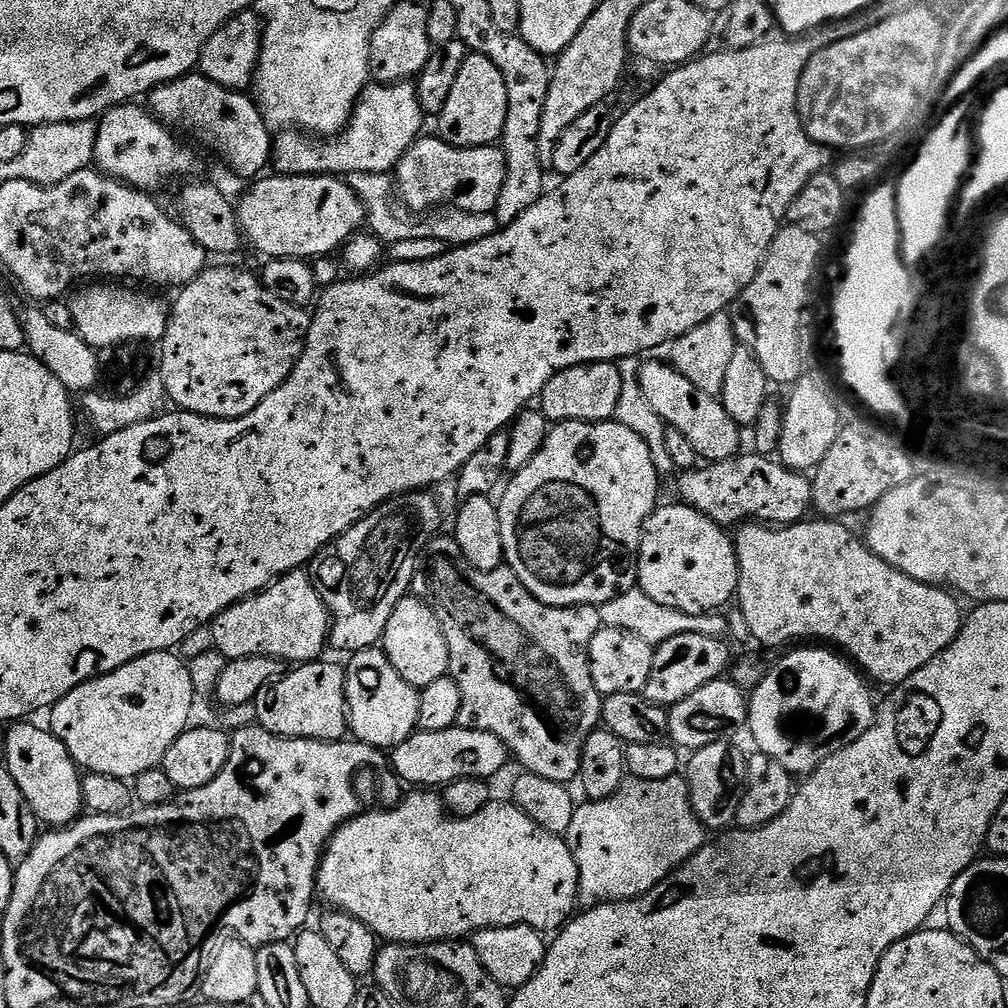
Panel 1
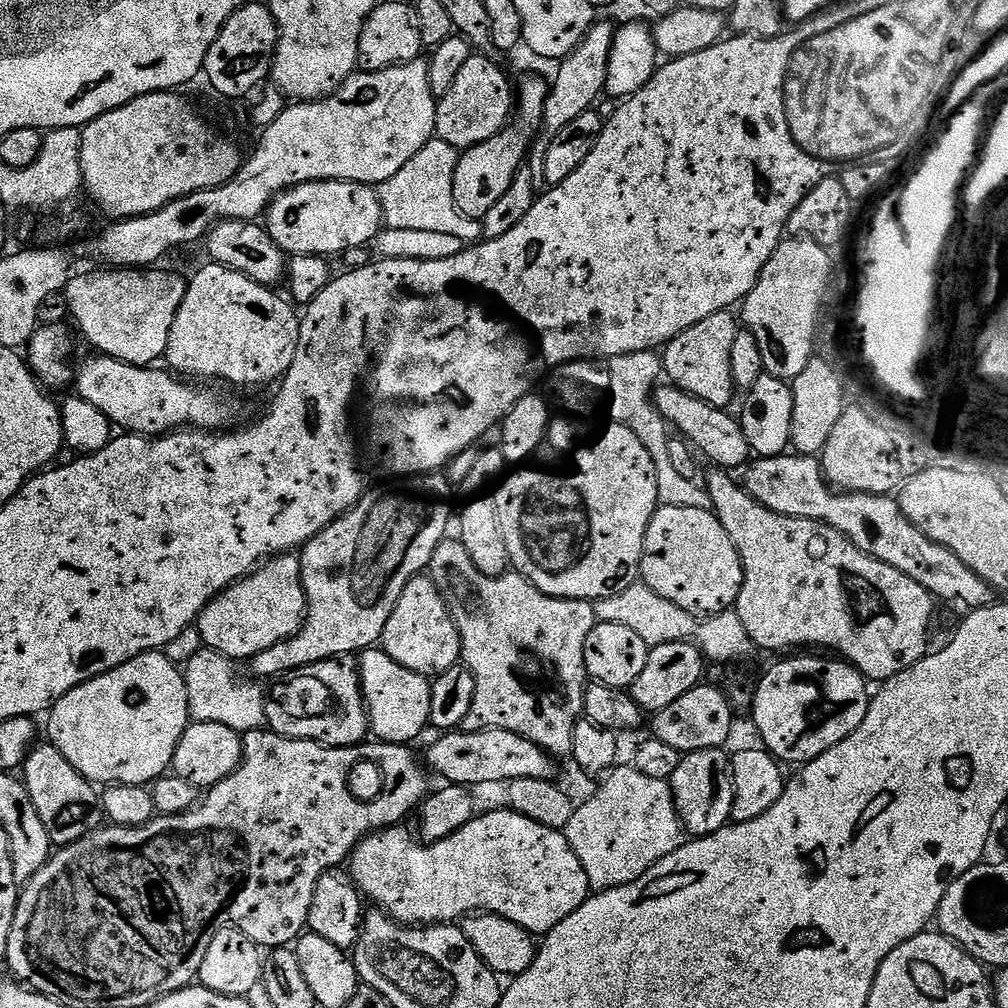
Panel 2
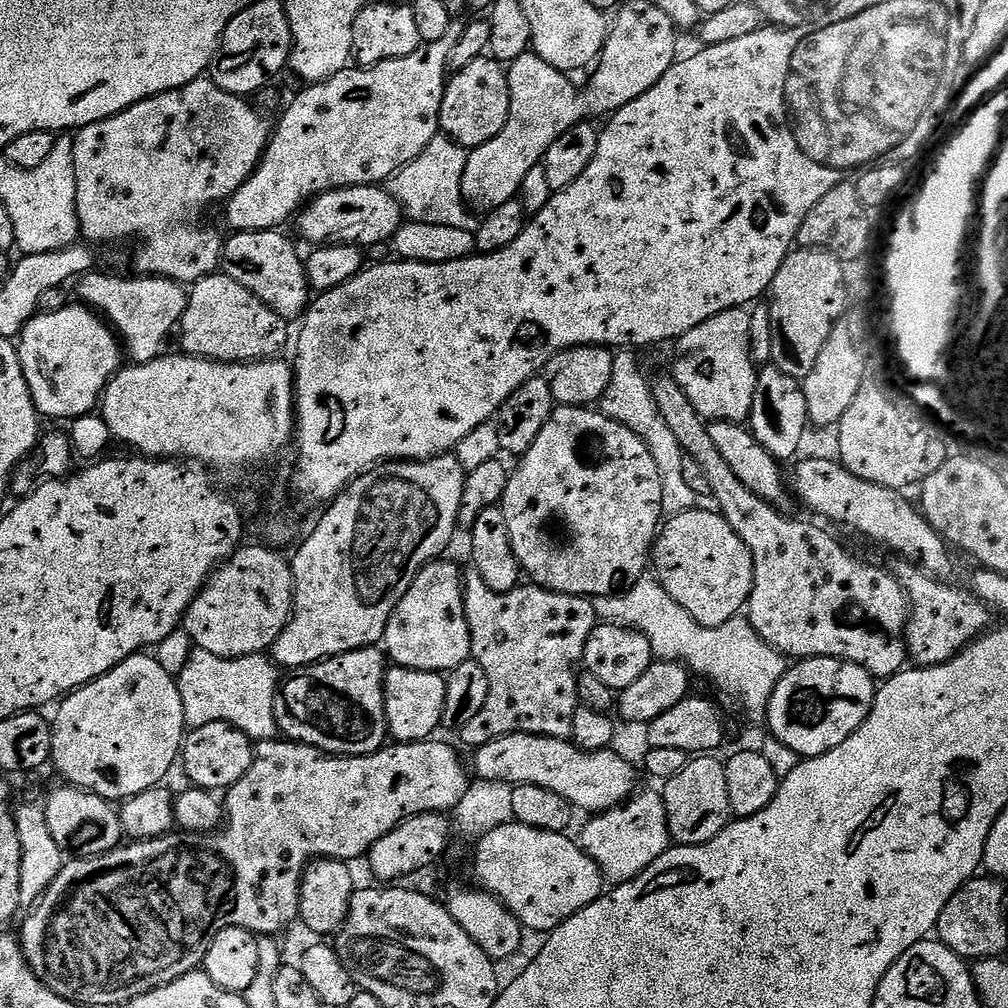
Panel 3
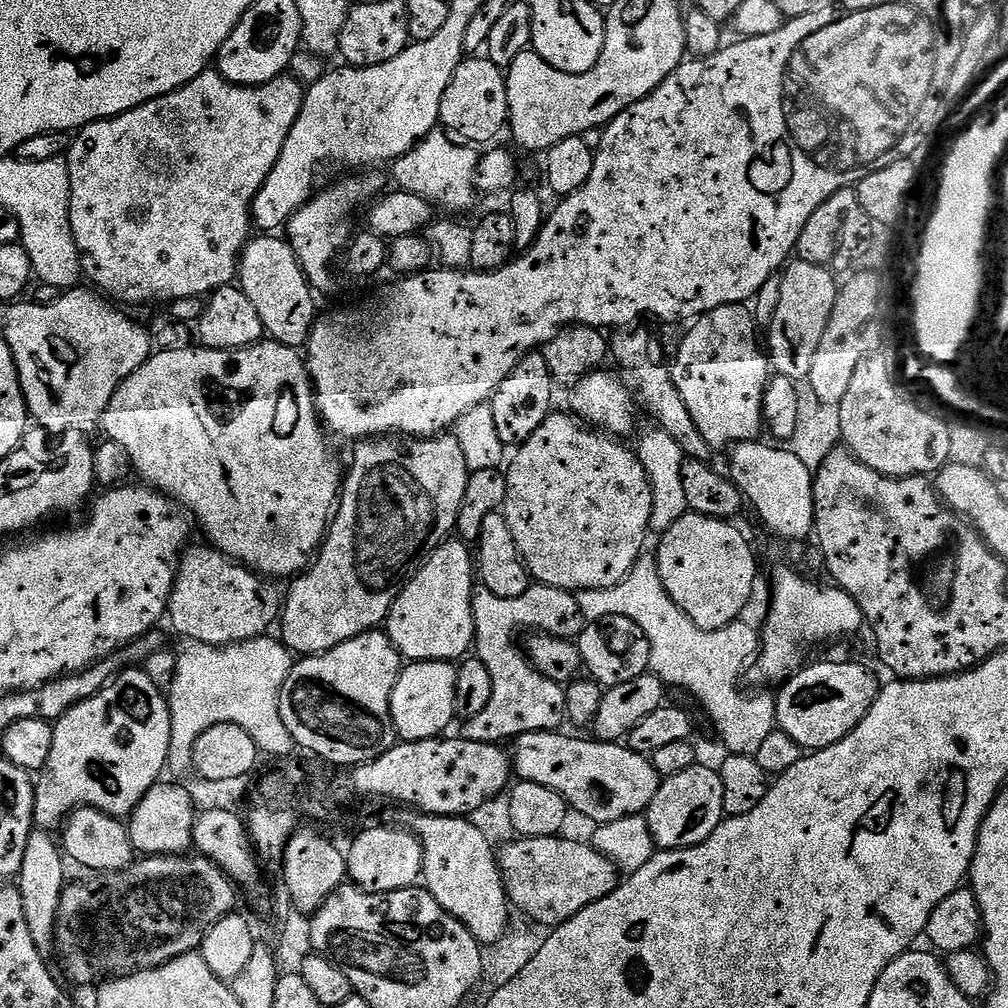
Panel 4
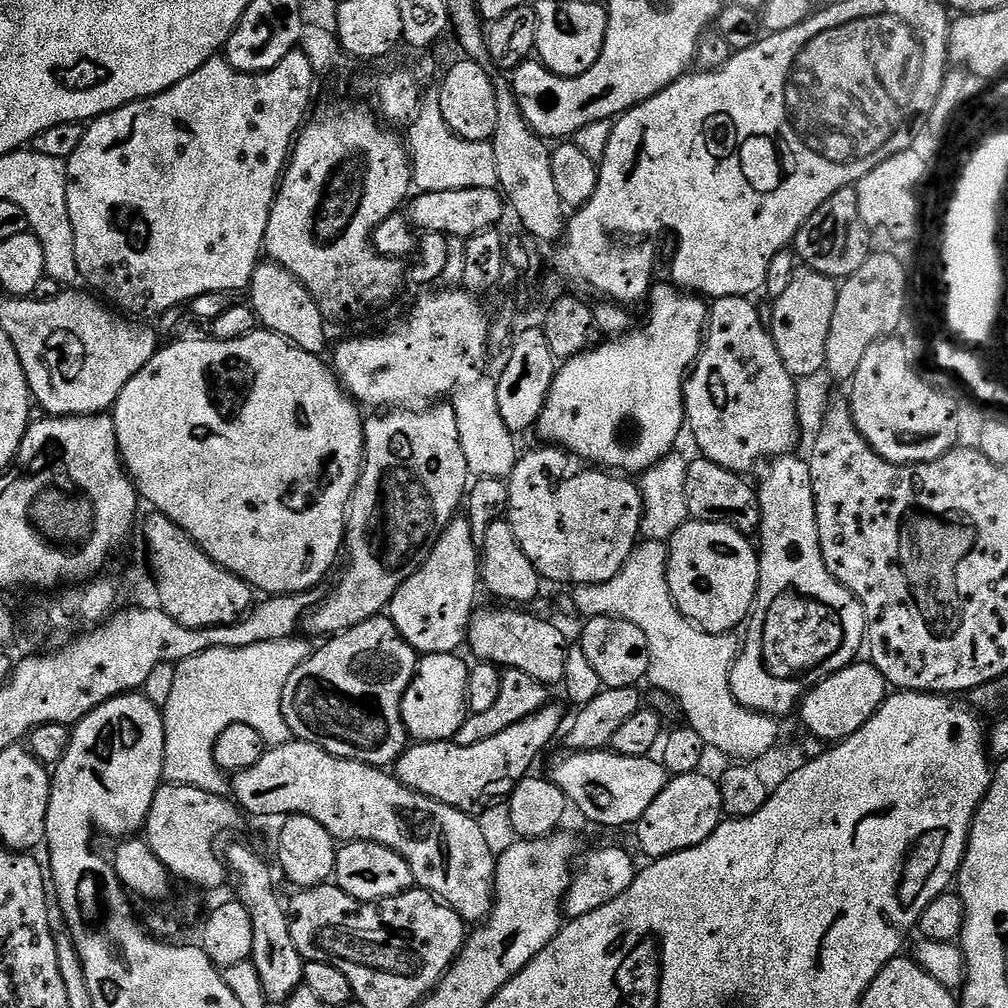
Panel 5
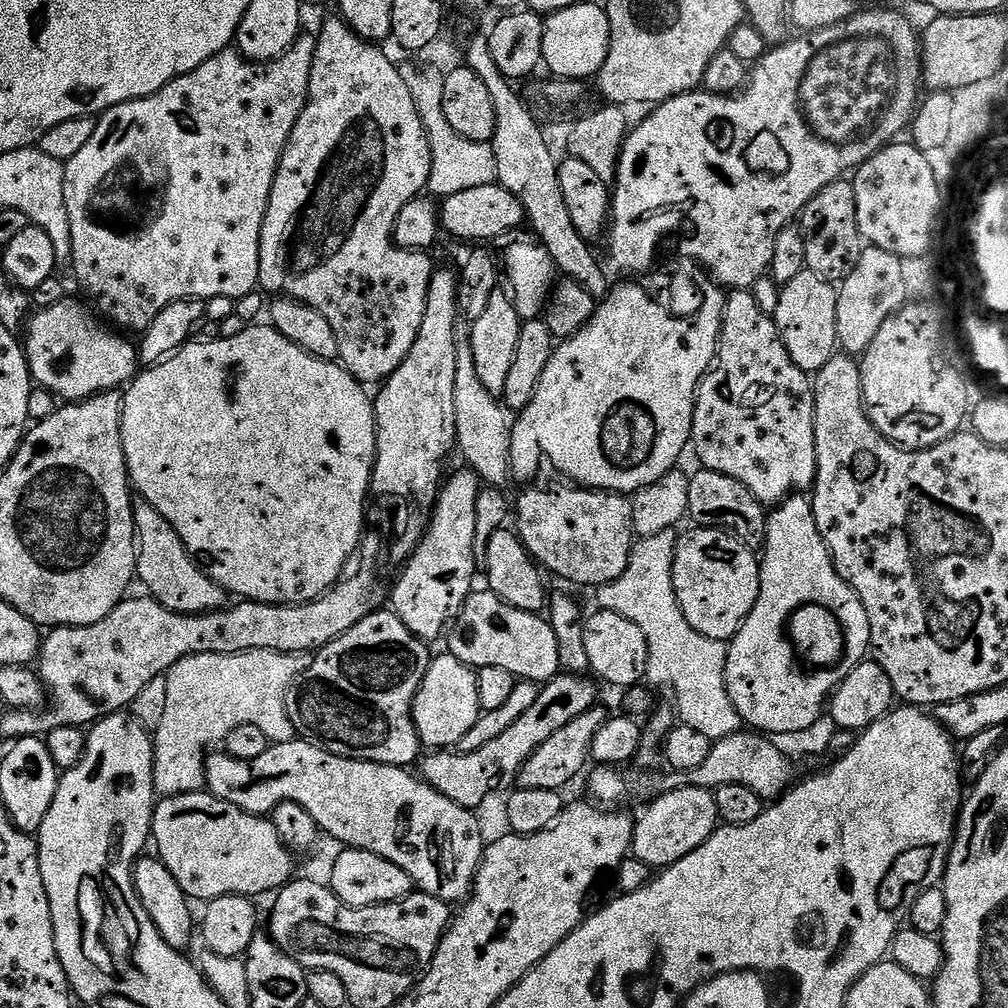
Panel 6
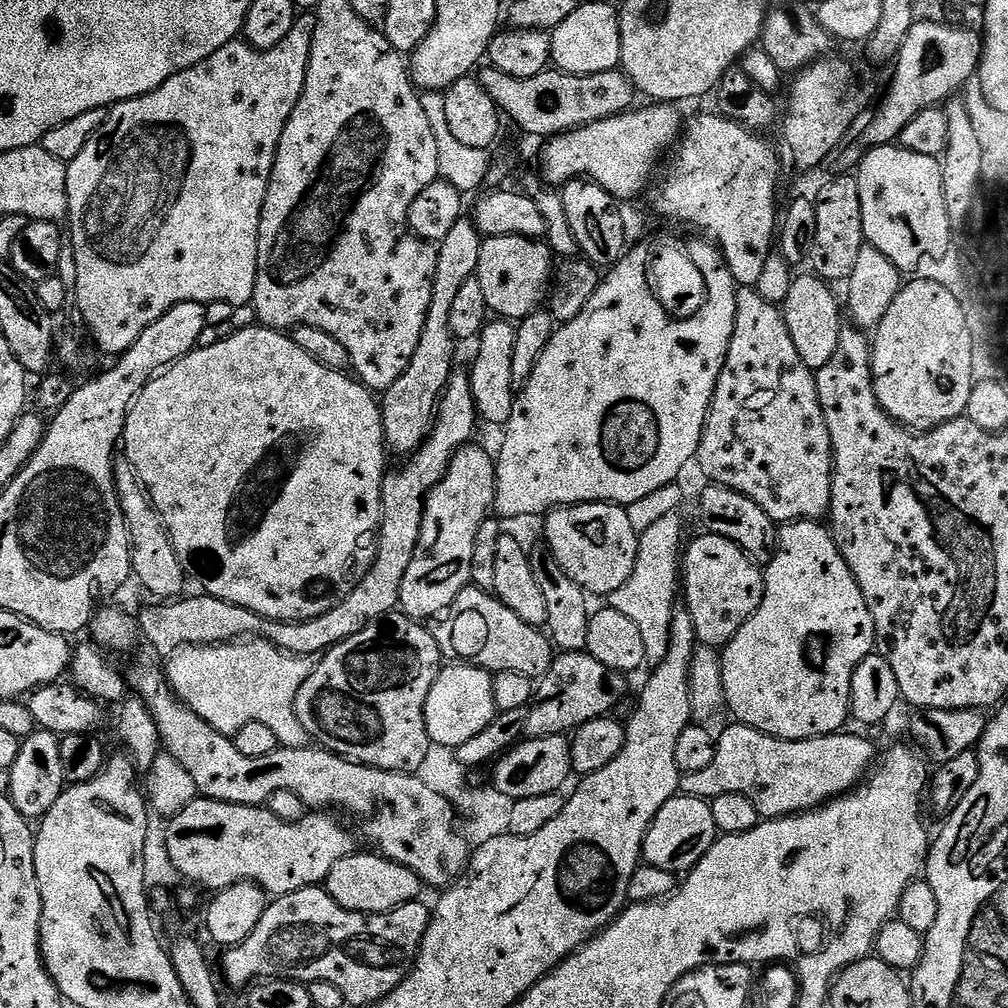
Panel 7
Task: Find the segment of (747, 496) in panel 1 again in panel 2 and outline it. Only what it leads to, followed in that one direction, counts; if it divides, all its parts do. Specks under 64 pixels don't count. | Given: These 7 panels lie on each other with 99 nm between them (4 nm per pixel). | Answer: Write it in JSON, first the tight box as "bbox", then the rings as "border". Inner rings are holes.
{"bbox":[742,454,998,610],"border":[[[785,454],[753,459],[743,469],[742,483],[752,497],[762,502],[762,506],[778,514],[829,524],[850,538],[850,542],[854,542],[854,546],[867,556],[886,562],[886,566],[894,566],[894,570],[902,570],[906,578],[914,578],[914,582],[918,582],[918,586],[925,588],[937,601],[957,600],[968,610],[997,603],[998,593],[989,586],[986,578],[974,574],[974,570],[970,570],[954,550],[935,544],[922,530],[918,530],[918,526],[914,526],[914,522],[910,522],[900,509],[900,501],[895,495],[837,491],[825,479],[821,461],[815,456]]]}

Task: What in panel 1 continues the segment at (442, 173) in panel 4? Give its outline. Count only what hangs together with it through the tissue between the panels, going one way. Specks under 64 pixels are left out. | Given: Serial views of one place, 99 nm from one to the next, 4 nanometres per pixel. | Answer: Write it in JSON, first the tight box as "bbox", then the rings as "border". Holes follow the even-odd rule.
{"bbox":[347,172,498,246],"border":[[[354,172],[347,177],[347,182],[354,190],[354,194],[358,194],[358,198],[364,204],[366,224],[371,235],[385,246],[403,242],[406,239],[437,239],[438,242],[444,242],[447,246],[459,246],[482,242],[482,238],[490,238],[498,231],[495,215],[486,212],[464,212],[461,208],[453,207],[437,211],[435,214],[425,215],[423,218],[403,220],[402,217],[396,216],[396,208],[392,205],[394,180],[387,172],[382,174]]]}

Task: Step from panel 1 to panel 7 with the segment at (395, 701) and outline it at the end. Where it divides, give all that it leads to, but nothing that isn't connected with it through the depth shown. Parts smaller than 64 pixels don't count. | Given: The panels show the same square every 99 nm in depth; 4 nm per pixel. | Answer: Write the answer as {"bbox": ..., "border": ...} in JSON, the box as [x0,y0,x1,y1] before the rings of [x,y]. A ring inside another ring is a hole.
{"bbox":[424,662,498,749],"border":[[[448,662],[441,667],[434,686],[430,686],[424,711],[426,730],[433,744],[455,749],[490,726],[498,714],[492,678],[493,673],[486,668],[477,668],[472,662]]]}

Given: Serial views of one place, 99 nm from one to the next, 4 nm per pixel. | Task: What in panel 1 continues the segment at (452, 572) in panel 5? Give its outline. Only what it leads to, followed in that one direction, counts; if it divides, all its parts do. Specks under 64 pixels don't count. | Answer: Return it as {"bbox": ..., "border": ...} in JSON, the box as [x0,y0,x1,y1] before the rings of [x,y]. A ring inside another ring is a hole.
{"bbox":[382,596,450,690],"border":[[[403,596],[398,606],[394,606],[394,614],[390,614],[390,622],[386,622],[382,647],[394,670],[398,670],[398,674],[402,674],[402,678],[406,678],[406,682],[418,690],[448,675],[450,654],[446,646],[446,634],[442,634],[442,626],[432,607],[417,596]]]}

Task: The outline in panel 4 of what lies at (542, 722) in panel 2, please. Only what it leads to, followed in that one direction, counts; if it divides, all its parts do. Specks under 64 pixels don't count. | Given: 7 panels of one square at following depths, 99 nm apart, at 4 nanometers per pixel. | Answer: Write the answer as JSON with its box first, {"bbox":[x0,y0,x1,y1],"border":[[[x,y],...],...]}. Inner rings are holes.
{"bbox":[463,582,586,745],"border":[[[539,582],[529,586],[526,594],[518,598],[498,598],[498,594],[480,590],[472,597],[472,617],[476,627],[474,656],[482,662],[482,666],[486,666],[490,682],[494,682],[494,690],[486,710],[463,721],[463,739],[503,745],[504,740],[512,742],[522,734],[557,731],[568,715],[566,691],[535,668],[525,649],[516,645],[516,639],[520,632],[527,633],[529,630],[549,636],[579,637],[586,621],[575,595],[565,588],[551,588]]]}

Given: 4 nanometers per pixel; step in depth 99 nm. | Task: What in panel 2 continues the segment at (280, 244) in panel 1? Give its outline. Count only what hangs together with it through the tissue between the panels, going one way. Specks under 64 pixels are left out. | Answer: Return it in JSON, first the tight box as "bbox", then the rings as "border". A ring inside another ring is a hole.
{"bbox":[266,180,384,257],"border":[[[315,180],[287,188],[273,200],[266,213],[270,238],[289,257],[323,256],[371,245],[384,224],[380,194],[375,187],[349,180]]]}

